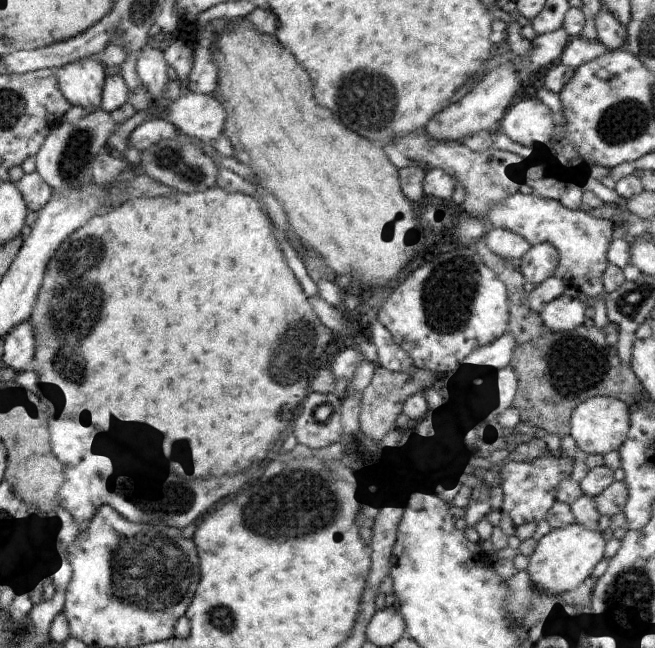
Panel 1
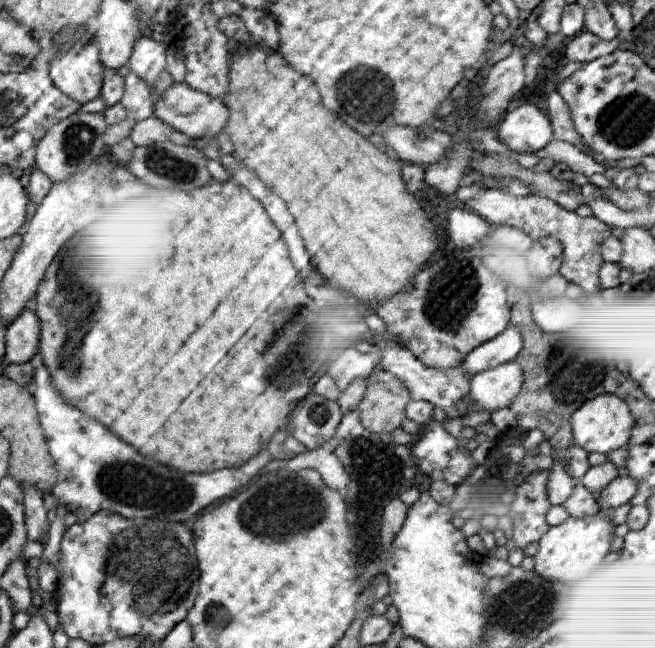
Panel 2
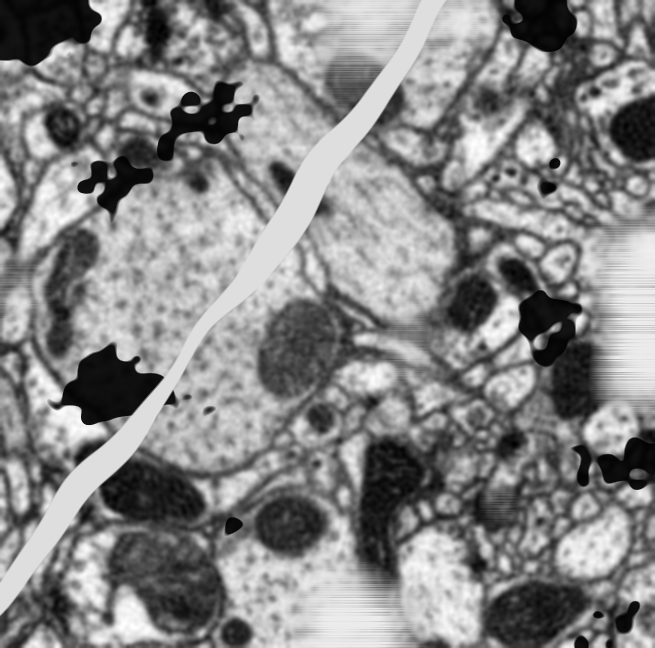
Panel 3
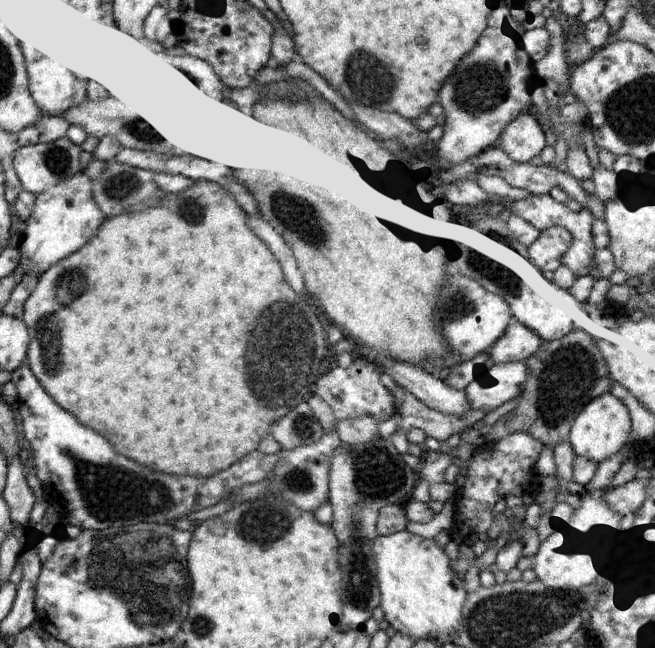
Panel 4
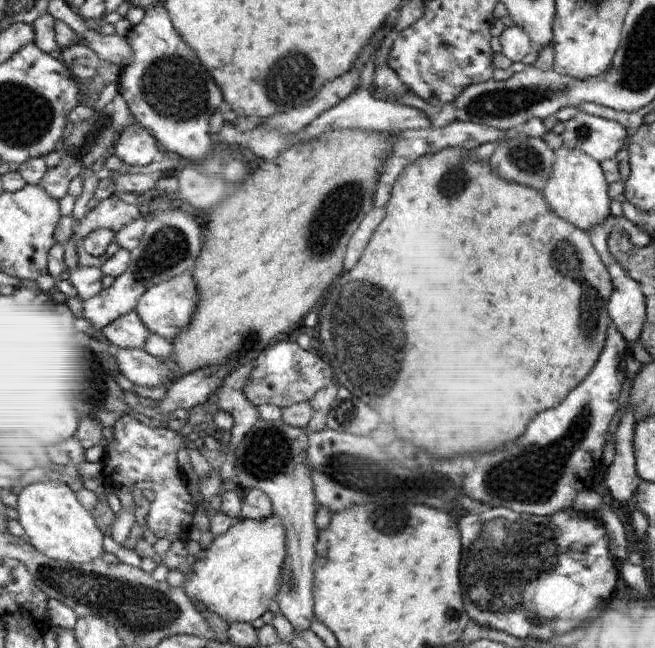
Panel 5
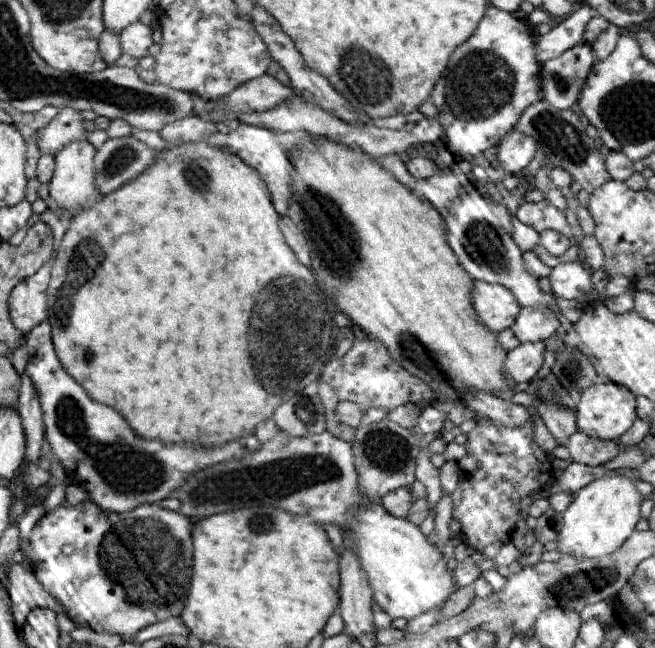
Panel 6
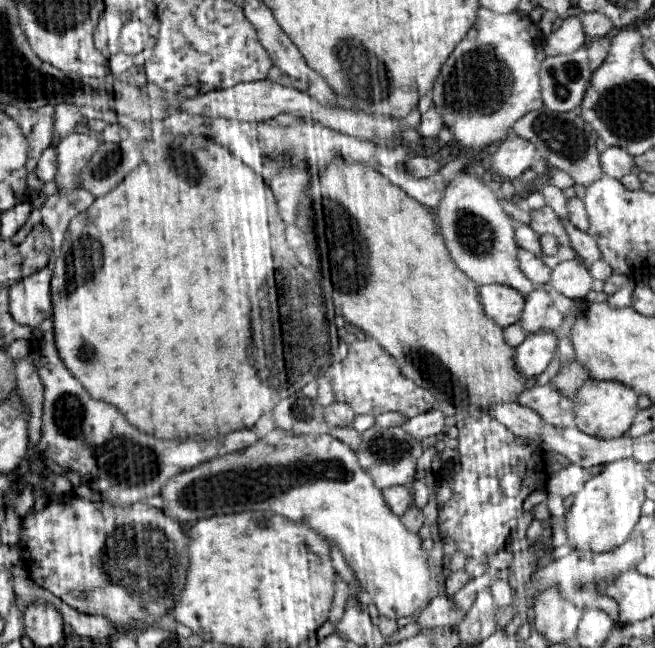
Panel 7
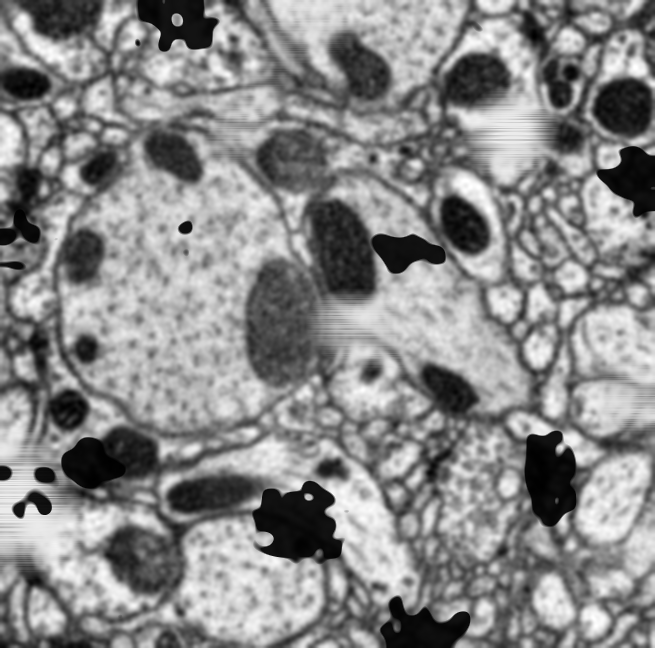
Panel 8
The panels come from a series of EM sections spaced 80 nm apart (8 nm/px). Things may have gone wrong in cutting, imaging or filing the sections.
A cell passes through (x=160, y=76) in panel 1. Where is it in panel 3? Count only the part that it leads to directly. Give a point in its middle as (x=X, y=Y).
(x=131, y=44)

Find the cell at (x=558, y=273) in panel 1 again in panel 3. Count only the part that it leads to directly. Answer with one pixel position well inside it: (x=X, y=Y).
(x=552, y=227)

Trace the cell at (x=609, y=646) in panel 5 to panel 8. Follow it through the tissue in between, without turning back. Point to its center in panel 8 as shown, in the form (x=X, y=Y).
(x=46, y=617)

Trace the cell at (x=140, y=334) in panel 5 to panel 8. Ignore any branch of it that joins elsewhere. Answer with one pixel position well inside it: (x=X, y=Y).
(x=542, y=308)

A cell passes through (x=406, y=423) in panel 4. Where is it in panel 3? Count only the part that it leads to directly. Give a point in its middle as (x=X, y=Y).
(x=478, y=414)

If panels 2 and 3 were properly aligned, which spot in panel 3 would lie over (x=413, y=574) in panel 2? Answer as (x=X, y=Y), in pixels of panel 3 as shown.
(x=423, y=581)

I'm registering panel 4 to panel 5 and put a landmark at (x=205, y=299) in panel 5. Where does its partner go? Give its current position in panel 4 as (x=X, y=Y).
(x=441, y=312)

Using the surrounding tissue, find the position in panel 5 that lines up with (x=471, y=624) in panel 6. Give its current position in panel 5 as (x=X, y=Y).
(x=183, y=624)

